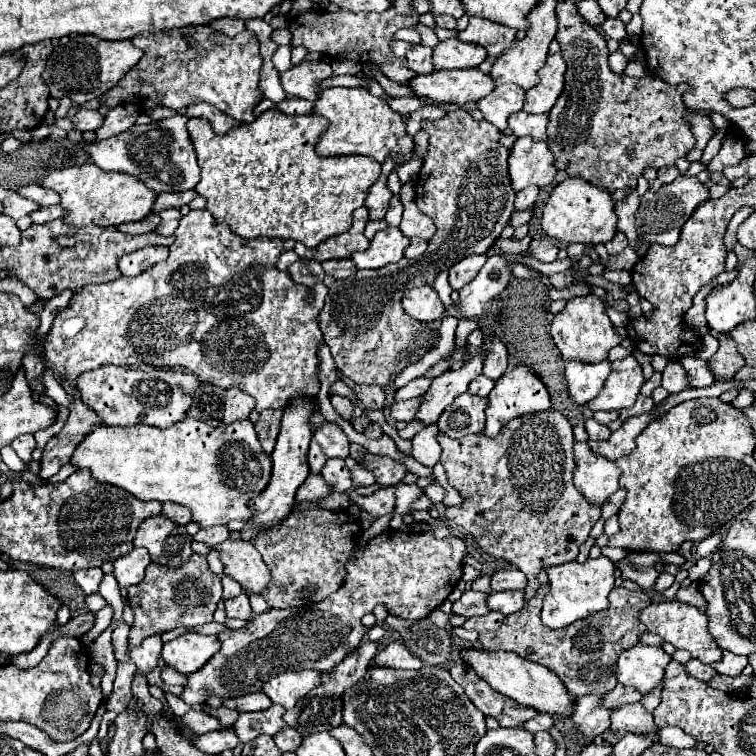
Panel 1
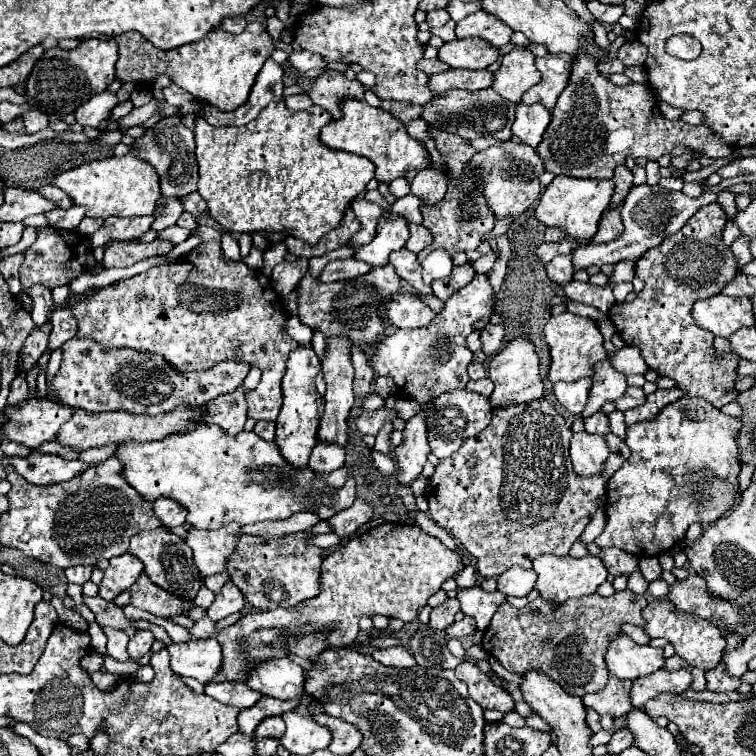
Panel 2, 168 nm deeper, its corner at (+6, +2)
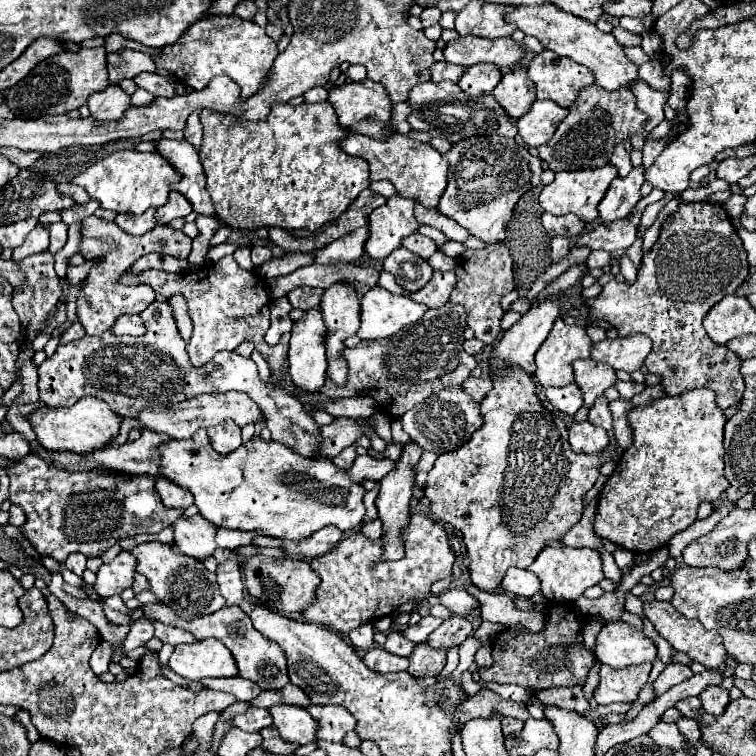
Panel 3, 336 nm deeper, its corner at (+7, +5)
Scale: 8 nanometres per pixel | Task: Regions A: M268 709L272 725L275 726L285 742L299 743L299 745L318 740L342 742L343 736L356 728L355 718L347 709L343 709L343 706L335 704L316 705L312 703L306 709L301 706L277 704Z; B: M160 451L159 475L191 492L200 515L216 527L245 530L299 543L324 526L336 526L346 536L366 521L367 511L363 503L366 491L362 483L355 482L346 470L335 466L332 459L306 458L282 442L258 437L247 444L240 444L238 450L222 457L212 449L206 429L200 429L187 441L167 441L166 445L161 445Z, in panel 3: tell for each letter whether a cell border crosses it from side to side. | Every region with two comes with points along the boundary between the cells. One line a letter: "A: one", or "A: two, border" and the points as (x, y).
A: two, border (306, 709), (315, 722), (315, 736), (318, 739)
B: one

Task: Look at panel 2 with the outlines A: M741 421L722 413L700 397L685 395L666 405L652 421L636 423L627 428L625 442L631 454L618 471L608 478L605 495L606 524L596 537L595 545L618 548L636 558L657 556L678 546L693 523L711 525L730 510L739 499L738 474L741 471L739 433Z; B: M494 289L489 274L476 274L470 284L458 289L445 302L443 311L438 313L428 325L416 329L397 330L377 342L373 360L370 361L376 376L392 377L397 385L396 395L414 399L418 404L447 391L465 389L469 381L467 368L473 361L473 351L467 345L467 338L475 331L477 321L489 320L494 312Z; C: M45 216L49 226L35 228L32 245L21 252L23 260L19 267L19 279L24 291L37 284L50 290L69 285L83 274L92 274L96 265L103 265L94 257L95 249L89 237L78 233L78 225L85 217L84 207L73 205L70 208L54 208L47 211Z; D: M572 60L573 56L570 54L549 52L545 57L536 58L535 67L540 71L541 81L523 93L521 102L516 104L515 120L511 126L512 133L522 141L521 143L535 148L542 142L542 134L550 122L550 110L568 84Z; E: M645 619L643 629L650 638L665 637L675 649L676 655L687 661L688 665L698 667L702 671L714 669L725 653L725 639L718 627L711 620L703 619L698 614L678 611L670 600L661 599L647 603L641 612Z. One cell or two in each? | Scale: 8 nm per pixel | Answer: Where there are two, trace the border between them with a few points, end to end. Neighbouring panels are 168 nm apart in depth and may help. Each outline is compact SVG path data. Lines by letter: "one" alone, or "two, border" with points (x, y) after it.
A: one
B: one
C: two, border (49, 226), (63, 228), (77, 230)
D: two, border (521, 102), (525, 104), (541, 103), (549, 110)
E: one

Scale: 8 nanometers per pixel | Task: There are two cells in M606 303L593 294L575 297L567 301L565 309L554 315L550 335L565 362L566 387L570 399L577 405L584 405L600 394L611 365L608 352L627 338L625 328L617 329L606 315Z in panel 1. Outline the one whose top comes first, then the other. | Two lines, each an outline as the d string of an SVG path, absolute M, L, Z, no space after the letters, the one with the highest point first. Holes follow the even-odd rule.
M589 294L567 301L565 309L554 315L549 332L564 362L574 360L596 364L608 360L612 347L620 345L627 338L625 328L617 329L606 315L606 307L601 298Z
M574 360L565 362L564 378L572 402L584 405L592 401L602 391L610 371L609 360L596 364Z

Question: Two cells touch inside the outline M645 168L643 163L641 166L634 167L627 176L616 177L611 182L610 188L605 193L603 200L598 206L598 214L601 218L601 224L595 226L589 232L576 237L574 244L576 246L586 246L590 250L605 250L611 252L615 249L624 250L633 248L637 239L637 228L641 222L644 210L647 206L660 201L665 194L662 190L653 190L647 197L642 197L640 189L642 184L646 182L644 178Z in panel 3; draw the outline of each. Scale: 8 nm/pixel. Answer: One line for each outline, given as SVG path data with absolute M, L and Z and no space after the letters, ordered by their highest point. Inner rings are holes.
M642 163L641 166L634 167L627 176L613 179L610 188L598 206L598 214L602 224L626 218L632 213L642 198L640 189L642 184L646 182L645 170Z
M653 190L647 197L640 198L632 213L626 218L614 220L606 224L599 224L589 232L576 237L574 244L576 246L586 246L590 250L605 250L611 252L615 249L624 250L633 248L637 239L637 228L641 222L644 210L647 206L660 201L665 194L662 190Z

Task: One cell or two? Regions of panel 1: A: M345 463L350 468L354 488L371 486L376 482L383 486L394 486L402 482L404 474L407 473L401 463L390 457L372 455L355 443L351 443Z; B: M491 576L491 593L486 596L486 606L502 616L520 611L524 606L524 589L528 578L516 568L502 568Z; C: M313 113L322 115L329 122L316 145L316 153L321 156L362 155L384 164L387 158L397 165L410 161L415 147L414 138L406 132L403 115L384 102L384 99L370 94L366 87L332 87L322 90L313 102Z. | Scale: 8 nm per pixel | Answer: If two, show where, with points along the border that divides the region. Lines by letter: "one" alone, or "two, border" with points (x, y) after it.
A: two, border (349, 457), (352, 457), (369, 470), (377, 481)
B: two, border (523, 590), (507, 590), (492, 592)
C: one

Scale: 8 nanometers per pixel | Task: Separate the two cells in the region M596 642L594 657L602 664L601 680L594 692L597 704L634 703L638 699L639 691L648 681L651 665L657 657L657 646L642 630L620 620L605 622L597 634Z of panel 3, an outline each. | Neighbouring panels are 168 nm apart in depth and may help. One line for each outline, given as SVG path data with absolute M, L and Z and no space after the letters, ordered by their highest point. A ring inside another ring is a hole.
M620 620L605 622L596 642L594 657L616 669L653 663L658 653L653 640L642 630Z
M644 662L639 666L626 666L621 669L602 664L600 682L594 692L597 704L634 703L639 691L647 682L652 663Z

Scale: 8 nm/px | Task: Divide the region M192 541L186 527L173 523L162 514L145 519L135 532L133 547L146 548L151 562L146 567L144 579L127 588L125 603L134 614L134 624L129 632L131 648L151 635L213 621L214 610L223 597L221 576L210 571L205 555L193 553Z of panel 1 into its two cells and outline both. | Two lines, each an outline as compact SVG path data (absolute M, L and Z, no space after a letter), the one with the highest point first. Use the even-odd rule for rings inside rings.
M159 514L142 522L135 532L133 547L146 548L151 562L176 570L193 554L192 541L186 527Z
M193 553L187 563L180 568L169 568L150 562L140 583L127 588L126 604L134 614L134 624L130 626L130 647L137 647L144 639L177 627L194 627L213 621L214 610L223 597L221 576L208 568L205 555Z

